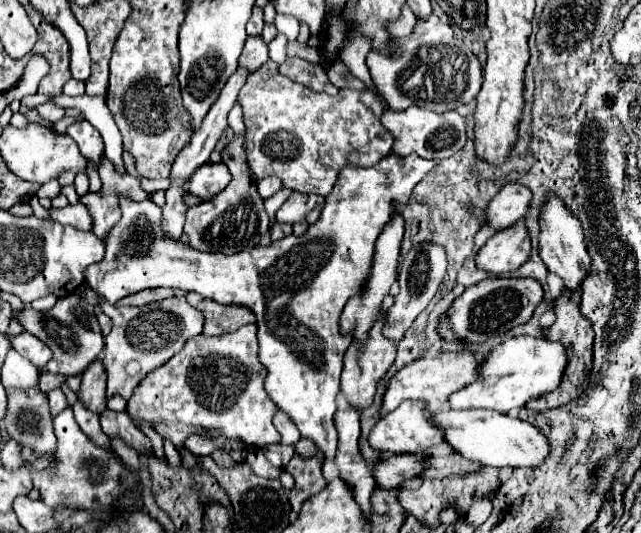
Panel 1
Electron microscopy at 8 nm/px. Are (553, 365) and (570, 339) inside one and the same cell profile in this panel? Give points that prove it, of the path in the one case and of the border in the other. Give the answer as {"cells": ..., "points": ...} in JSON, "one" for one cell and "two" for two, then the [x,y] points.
{"cells":"two","points":[[527,405],[530,400],[558,389],[566,367],[566,353],[563,345],[556,341],[546,340],[544,336]]}

